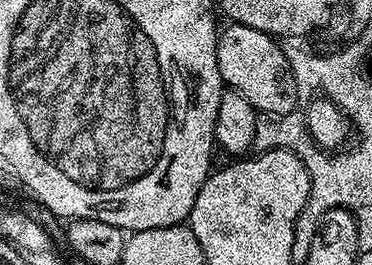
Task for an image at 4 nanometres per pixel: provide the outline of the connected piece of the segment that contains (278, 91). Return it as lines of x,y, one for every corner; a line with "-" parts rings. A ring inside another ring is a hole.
227,23
218,30
215,46
217,47
217,67
221,71
224,86
237,95
245,95
253,103
256,113
270,115
278,119
296,112
295,104
299,101
301,86
295,80
289,59
283,45
270,33
257,31
257,27
245,27

